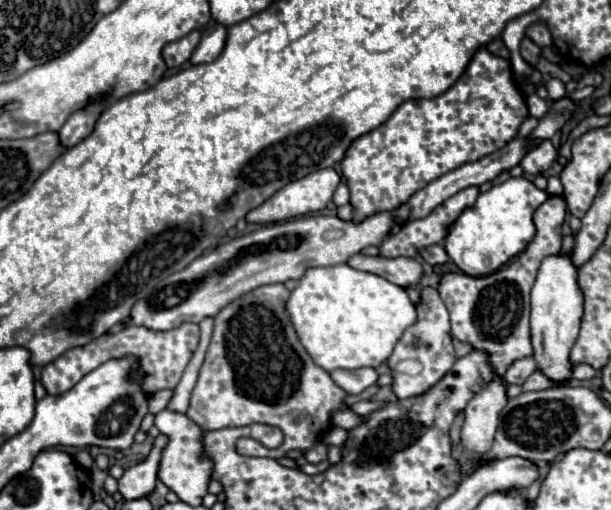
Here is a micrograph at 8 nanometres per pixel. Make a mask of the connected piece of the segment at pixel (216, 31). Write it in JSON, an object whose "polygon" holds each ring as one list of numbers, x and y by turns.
{"polygon":[[209,23,209,29,203,29,203,37,201,43,197,45,197,49,191,55,191,63,199,65,199,63,211,63,225,47,225,39,227,39,227,29,221,23]]}

